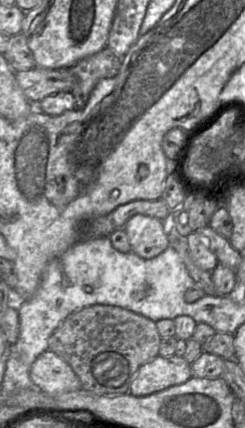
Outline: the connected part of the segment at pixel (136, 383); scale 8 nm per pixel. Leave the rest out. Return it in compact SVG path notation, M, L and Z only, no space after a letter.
M158 355L139 368L130 384L129 393L137 397L147 396L183 384L191 377L191 365L183 357Z

